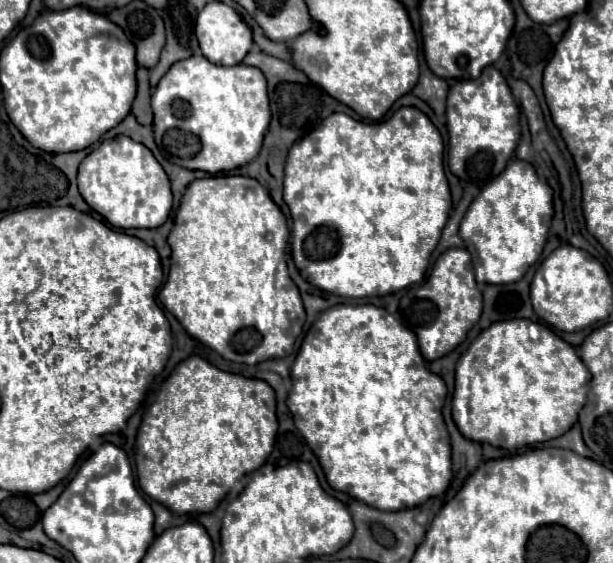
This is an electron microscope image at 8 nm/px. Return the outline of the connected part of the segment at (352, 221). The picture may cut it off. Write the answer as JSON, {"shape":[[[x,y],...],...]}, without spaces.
{"shape":[[[401,107],[393,113],[390,119],[384,120],[384,117],[385,115],[379,121],[369,119],[370,122],[365,123],[365,121],[355,120],[345,113],[333,113],[331,117],[325,118],[311,130],[309,135],[305,135],[293,143],[289,157],[287,157],[287,165],[285,165],[283,199],[289,205],[291,219],[293,219],[293,227],[291,227],[293,261],[309,283],[313,283],[315,287],[319,287],[323,291],[341,295],[341,297],[381,297],[381,295],[401,291],[407,285],[419,283],[425,277],[429,255],[441,237],[441,229],[445,227],[449,209],[451,209],[451,193],[449,193],[449,183],[447,183],[445,169],[443,169],[445,145],[443,145],[443,139],[441,139],[441,133],[437,131],[437,127],[417,107]]]}

